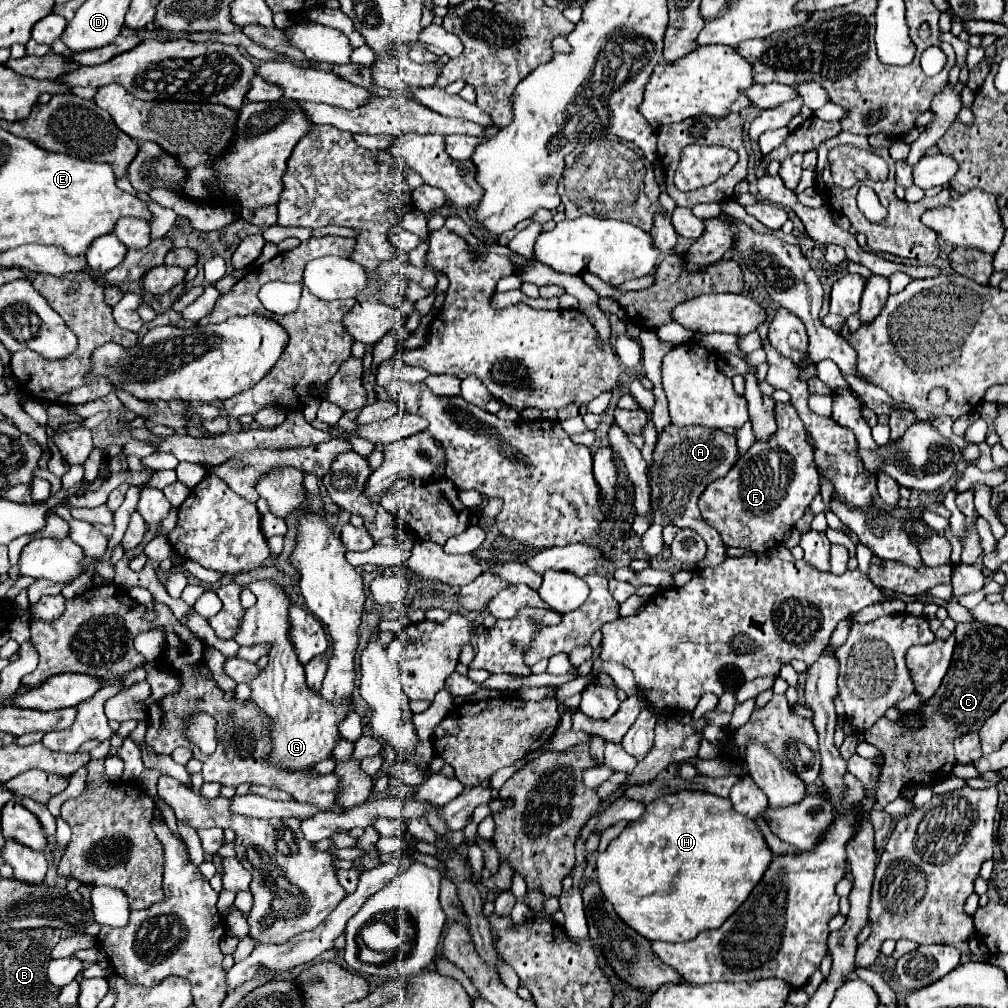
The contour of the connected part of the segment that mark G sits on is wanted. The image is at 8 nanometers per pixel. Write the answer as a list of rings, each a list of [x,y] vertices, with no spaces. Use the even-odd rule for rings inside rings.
[[[266,578],[256,580],[248,586],[258,602],[246,610],[246,616],[236,634],[240,646],[268,644],[268,668],[262,676],[250,682],[251,699],[268,714],[272,752],[270,762],[288,772],[304,772],[322,760],[332,758],[334,746],[340,742],[340,722],[346,718],[350,706],[330,706],[316,692],[306,686],[304,668],[296,656],[294,644],[290,640],[290,598],[284,588]]]

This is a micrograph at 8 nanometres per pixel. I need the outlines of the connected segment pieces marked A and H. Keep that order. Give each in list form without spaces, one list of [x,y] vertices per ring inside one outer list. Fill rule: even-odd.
[[[670,424],[658,438],[654,450],[654,464],[650,466],[650,490],[652,490],[652,512],[654,524],[642,536],[642,548],[650,560],[654,560],[662,552],[662,528],[668,524],[684,526],[696,530],[708,544],[708,552],[702,566],[718,566],[722,558],[726,560],[726,546],[714,528],[710,528],[698,512],[698,498],[702,490],[730,472],[730,468],[738,462],[738,444],[734,434],[726,434],[724,430],[704,428],[704,426],[674,426]]]
[[[686,790],[650,802],[646,814],[634,824],[628,824],[620,836],[598,854],[596,876],[604,898],[630,928],[648,940],[686,942],[704,930],[720,928],[762,880],[770,860],[774,860],[774,854],[764,834],[754,820],[732,808],[730,798]],[[662,806],[666,806],[666,814],[658,812]]]

